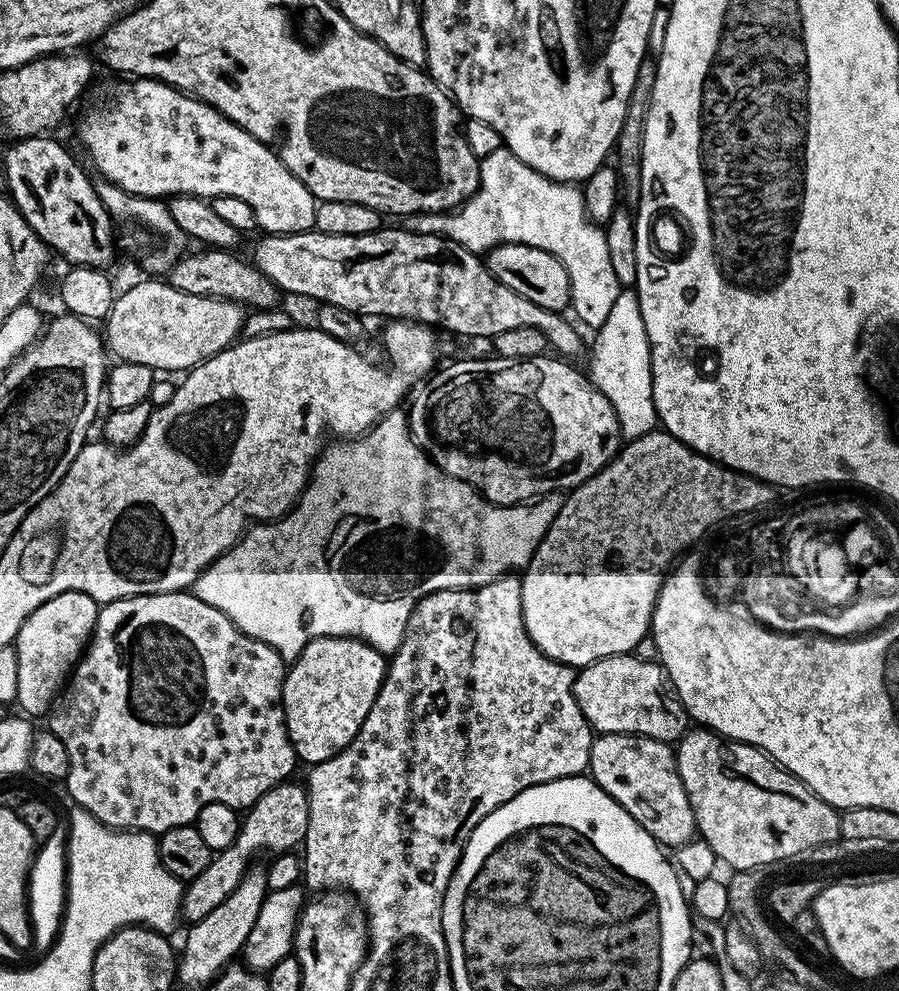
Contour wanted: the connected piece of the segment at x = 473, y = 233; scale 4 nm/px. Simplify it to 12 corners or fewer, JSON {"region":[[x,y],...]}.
{"region":[[505,147],[479,190],[410,232],[477,254],[500,244],[554,254],[570,308],[598,329],[622,291],[583,191]]}

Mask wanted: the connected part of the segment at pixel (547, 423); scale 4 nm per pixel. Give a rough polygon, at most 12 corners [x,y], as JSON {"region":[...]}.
{"region":[[460,360],[412,439],[490,504],[577,488],[622,447],[575,363]]}

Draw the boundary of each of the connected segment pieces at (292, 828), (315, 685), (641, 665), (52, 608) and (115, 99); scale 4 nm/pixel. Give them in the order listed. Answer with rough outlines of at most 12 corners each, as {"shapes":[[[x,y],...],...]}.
{"shapes":[[[275,784],[243,813],[225,852],[187,881],[185,921],[234,894],[256,851],[303,841],[308,793]],[[354,636],[311,640],[284,678],[305,765],[356,737],[386,658]],[[664,665],[579,669],[588,725],[676,742],[690,727]],[[63,592],[22,622],[16,704],[43,717],[101,605]],[[124,78],[80,140],[135,196],[229,196],[268,234],[317,199],[217,108]]]}

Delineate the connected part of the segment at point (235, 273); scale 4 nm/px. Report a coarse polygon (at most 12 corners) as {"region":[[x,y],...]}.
{"region":[[232,250],[173,259],[182,294],[272,310],[282,293]]}

